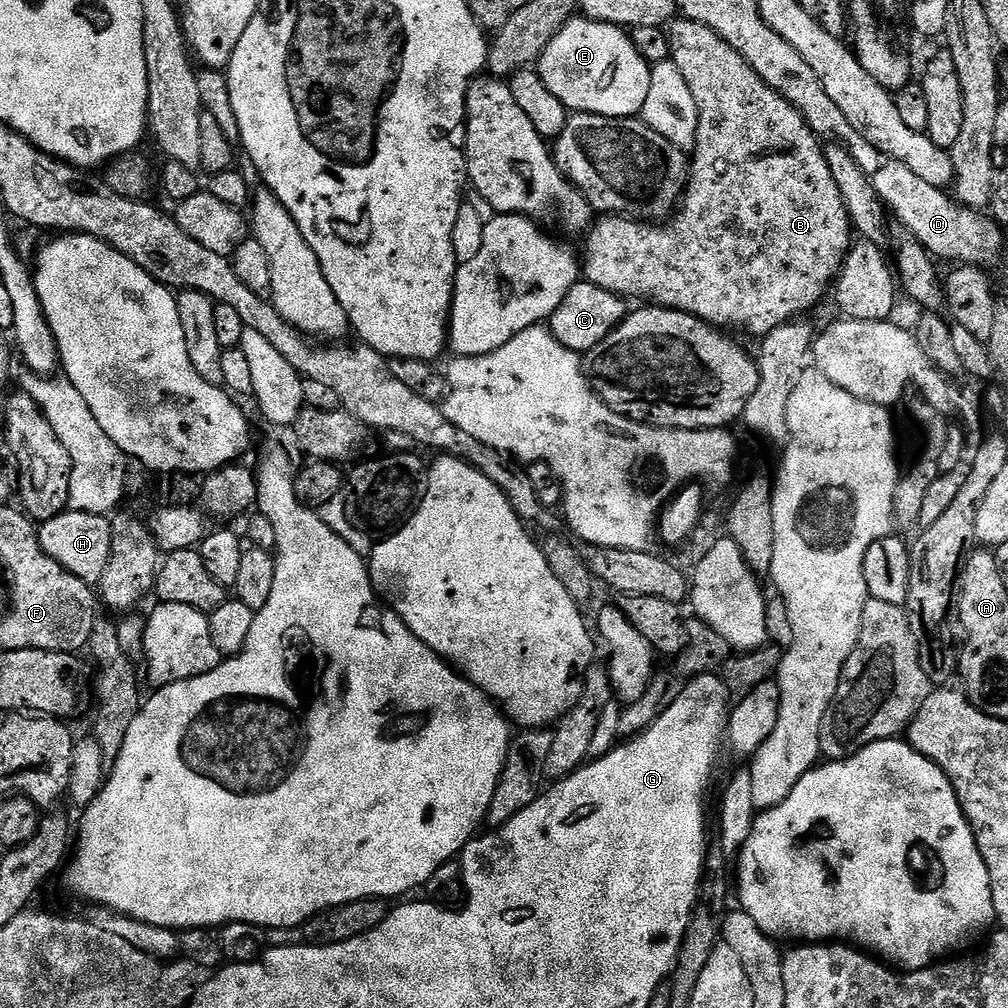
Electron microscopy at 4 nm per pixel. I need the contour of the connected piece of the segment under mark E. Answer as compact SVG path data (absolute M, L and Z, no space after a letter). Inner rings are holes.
M587 18L569 20L546 46L538 61L539 68L540 80L548 87L547 95L560 100L565 108L576 114L632 116L636 112L637 115L643 113L646 94L650 94L651 67L642 54L638 54L631 35L616 24L601 24Z

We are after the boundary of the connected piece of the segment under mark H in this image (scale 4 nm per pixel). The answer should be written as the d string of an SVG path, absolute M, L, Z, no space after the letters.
M65 510L39 525L40 549L70 574L82 578L90 586L99 585L110 562L113 521L107 515L78 513Z

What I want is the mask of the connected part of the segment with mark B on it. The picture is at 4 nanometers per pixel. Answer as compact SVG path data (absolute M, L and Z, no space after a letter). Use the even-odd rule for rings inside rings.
M677 19L670 28L670 43L672 46L671 63L682 74L686 86L690 86L690 94L694 94L696 105L700 111L696 147L690 156L690 171L688 186L684 190L682 203L678 211L661 226L656 222L641 222L624 214L608 214L597 219L587 233L588 245L582 256L582 272L587 283L623 296L640 300L636 302L651 302L662 308L675 308L677 312L689 312L697 316L705 324L711 324L720 330L737 328L740 332L749 332L752 336L763 338L771 334L775 328L803 317L824 295L829 295L834 281L840 274L844 258L854 243L852 219L848 217L846 202L838 190L838 182L834 182L834 174L830 174L828 160L824 156L821 137L813 132L804 120L804 115L782 94L778 94L766 81L734 49L728 45L714 30L702 26L693 20Z

